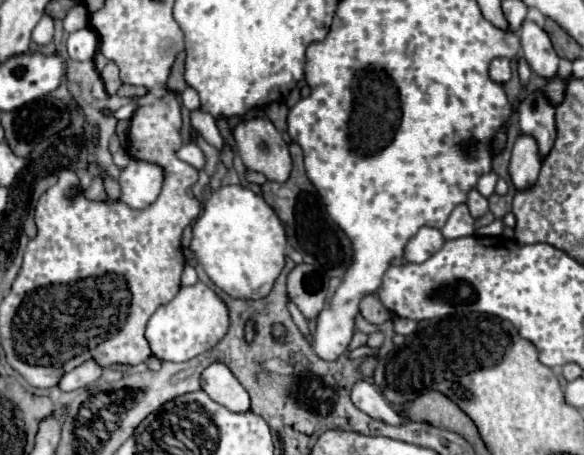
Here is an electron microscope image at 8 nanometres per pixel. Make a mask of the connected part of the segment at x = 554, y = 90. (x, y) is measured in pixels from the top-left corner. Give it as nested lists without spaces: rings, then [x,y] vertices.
[[[556,78],[556,80],[552,80],[552,82],[546,84],[544,92],[550,96],[550,100],[552,100],[554,104],[560,104],[562,98],[564,98],[564,88],[566,88],[566,82],[564,82],[562,78]]]

